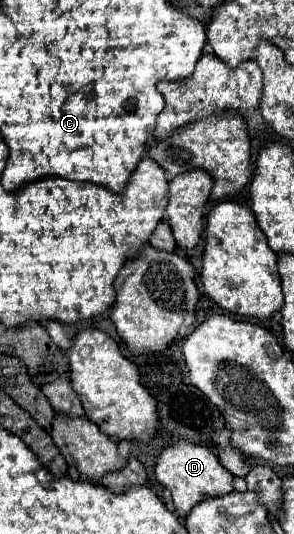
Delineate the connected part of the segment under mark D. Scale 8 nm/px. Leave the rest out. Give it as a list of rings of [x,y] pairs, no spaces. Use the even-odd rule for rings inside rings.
[[[179,439],[161,449],[155,461],[155,479],[171,491],[175,509],[181,517],[185,517],[191,511],[191,507],[203,501],[205,497],[233,491],[233,485],[231,485],[233,475],[219,463],[219,459],[207,447],[195,445],[187,439]]]

